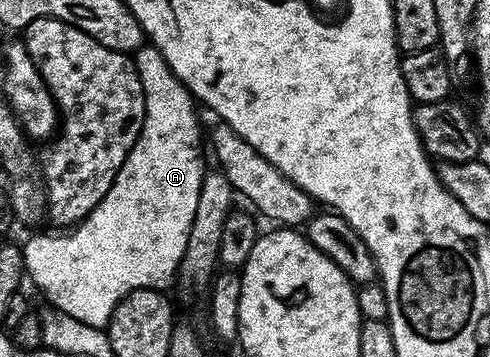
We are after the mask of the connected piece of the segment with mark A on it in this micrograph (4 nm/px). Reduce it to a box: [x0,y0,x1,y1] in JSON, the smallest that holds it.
[22,45,206,329]

